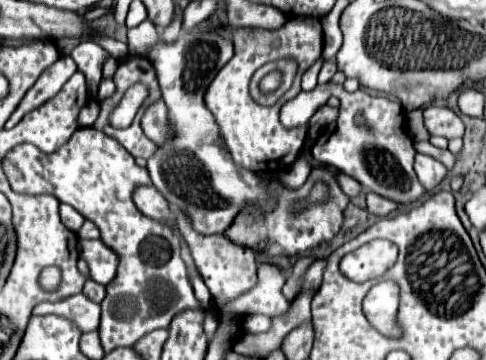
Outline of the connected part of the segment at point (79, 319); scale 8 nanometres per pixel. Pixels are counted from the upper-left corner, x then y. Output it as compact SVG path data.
M83 294L69 296L69 298L61 300L61 302L43 302L43 304L37 304L33 308L33 314L41 314L41 316L57 314L57 316L63 316L63 318L71 320L73 324L77 324L83 332L97 330L99 312L101 312L99 304L89 302L89 298L85 298Z

